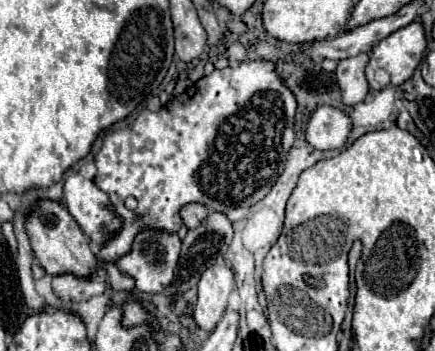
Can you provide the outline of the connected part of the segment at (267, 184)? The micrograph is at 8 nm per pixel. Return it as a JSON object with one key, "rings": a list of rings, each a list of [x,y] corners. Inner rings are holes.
{"rings":[[[244,61],[244,63],[238,63],[234,67],[224,67],[224,69],[214,69],[210,75],[204,75],[202,79],[198,79],[196,83],[192,83],[192,87],[174,97],[168,105],[164,105],[160,111],[148,111],[144,109],[132,127],[126,127],[126,129],[120,129],[120,131],[112,131],[104,137],[104,143],[102,143],[102,149],[100,153],[96,155],[96,177],[94,177],[94,183],[98,185],[98,189],[106,191],[110,195],[110,201],[112,205],[116,207],[116,213],[124,219],[124,227],[120,233],[116,233],[114,237],[110,237],[102,247],[100,247],[100,257],[102,261],[114,261],[122,255],[126,255],[130,251],[130,243],[134,239],[134,235],[146,227],[158,227],[158,229],[166,229],[170,233],[178,231],[180,227],[180,207],[184,207],[186,203],[204,203],[210,211],[222,211],[222,213],[228,213],[230,209],[234,207],[250,207],[254,203],[258,203],[262,197],[266,197],[266,193],[272,189],[272,185],[276,183],[276,179],[282,175],[284,171],[284,165],[286,165],[286,155],[296,139],[294,135],[294,117],[296,117],[296,97],[294,93],[286,87],[286,83],[282,81],[282,77],[278,77],[278,63],[274,61]],[[128,197],[134,197],[138,201],[136,209],[126,209],[124,201]]]}

